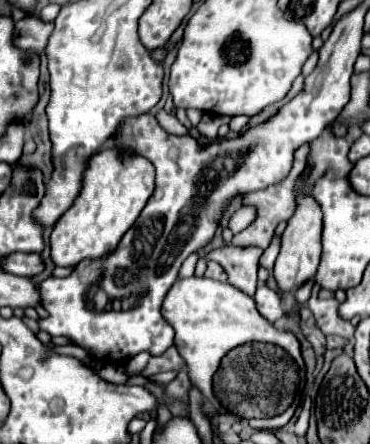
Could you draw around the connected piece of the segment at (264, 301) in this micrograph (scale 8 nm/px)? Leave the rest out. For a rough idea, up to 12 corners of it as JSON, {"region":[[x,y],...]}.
{"region":[[259,286],[257,310],[269,322],[283,318],[279,292]]}

